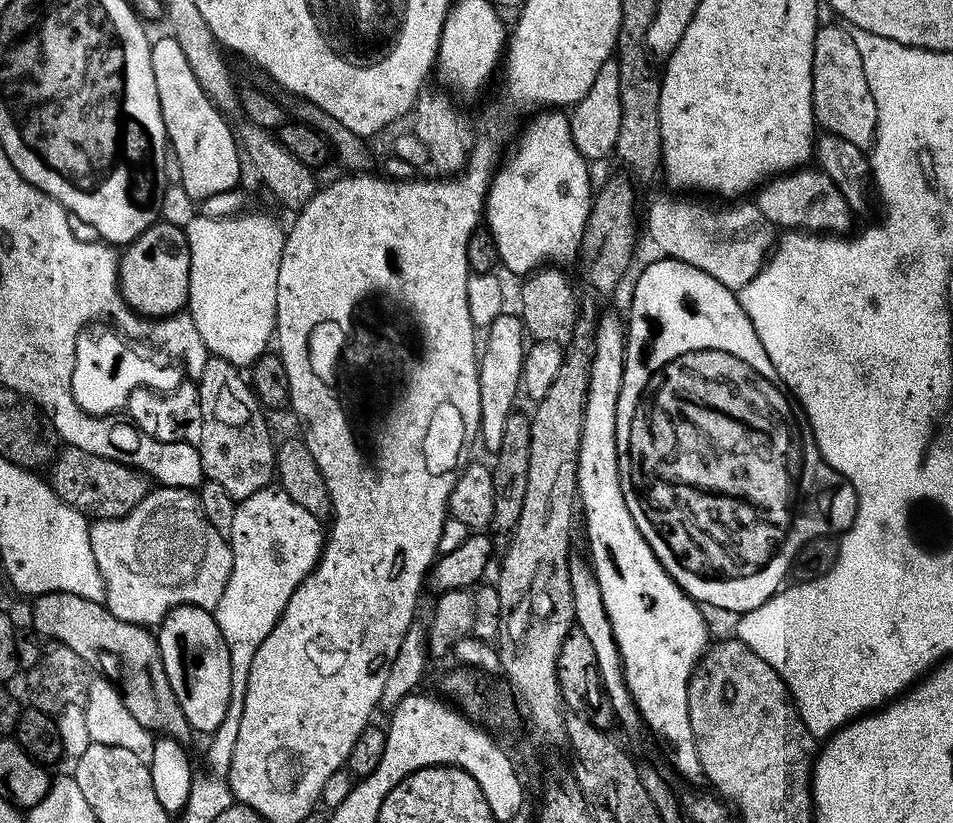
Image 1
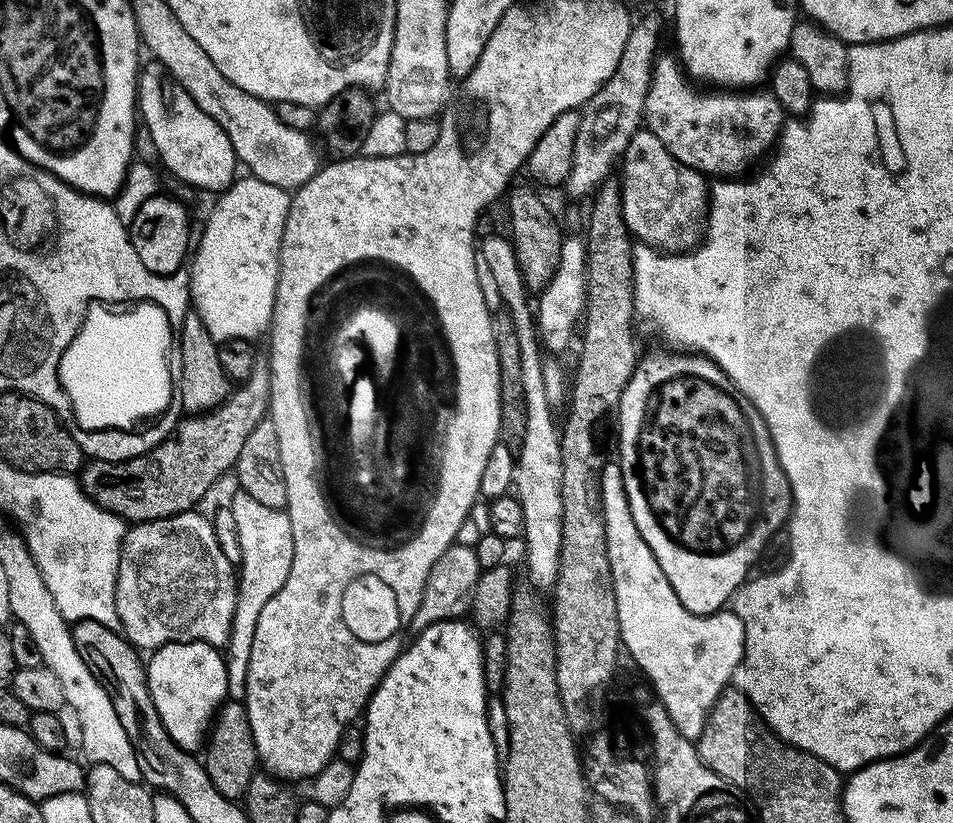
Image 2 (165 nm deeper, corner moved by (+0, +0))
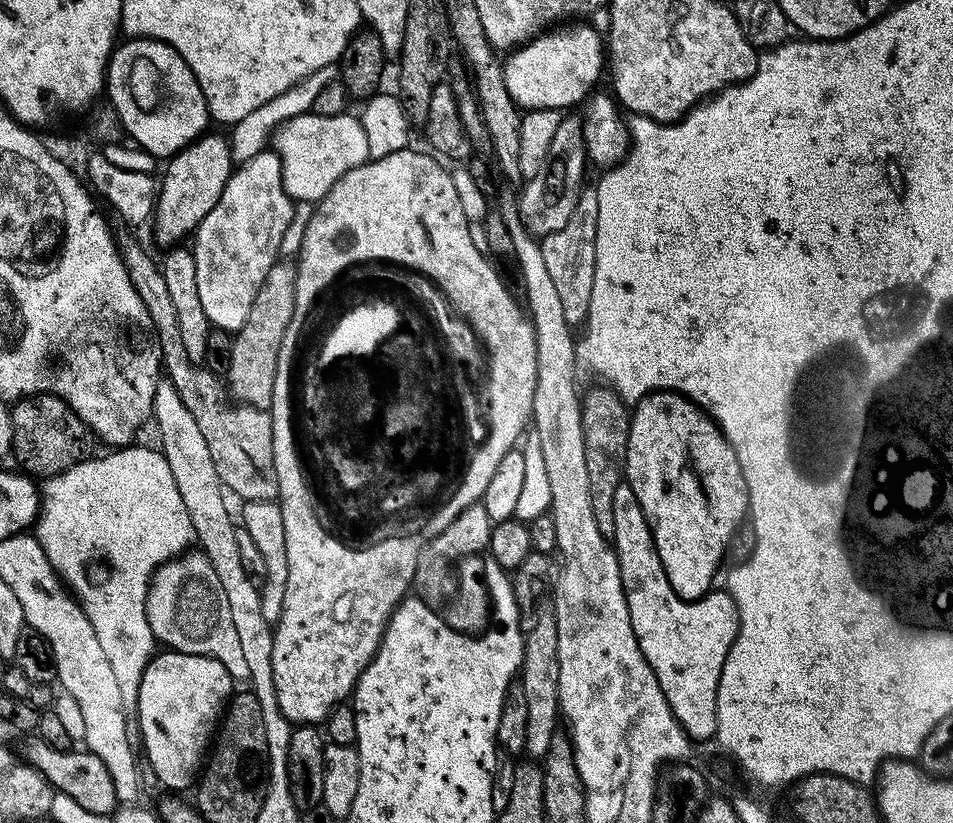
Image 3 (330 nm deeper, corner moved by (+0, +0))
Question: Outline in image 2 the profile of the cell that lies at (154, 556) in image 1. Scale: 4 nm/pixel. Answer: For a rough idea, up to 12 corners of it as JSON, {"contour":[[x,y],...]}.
{"contour":[[200,510],[133,523],[128,643],[223,649],[237,583]]}

